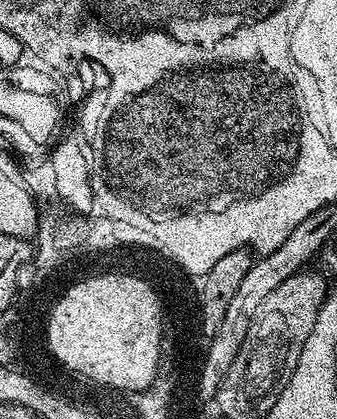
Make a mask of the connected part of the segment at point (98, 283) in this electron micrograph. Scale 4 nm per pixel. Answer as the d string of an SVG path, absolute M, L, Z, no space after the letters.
M108 273L107 279L90 279L84 287L74 287L71 295L60 294L58 298L50 304L49 314L47 319L47 347L55 354L55 359L59 363L67 363L67 367L71 373L76 373L79 369L86 371L86 376L90 379L92 384L104 383L107 387L116 387L117 390L123 393L130 393L133 391L145 390L146 387L154 381L155 375L160 374L161 367L159 367L159 360L163 355L161 347L159 346L162 339L159 338L159 331L165 326L165 311L161 303L160 292L144 276L138 273Z

